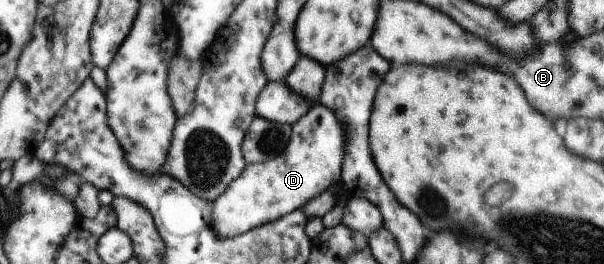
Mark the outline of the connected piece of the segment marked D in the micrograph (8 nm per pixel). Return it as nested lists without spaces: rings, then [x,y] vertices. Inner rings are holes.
[[[316,105],[304,117],[300,117],[291,129],[292,139],[282,157],[266,163],[246,165],[240,176],[226,187],[222,196],[212,202],[212,225],[218,237],[236,237],[277,221],[340,179],[344,131],[336,115],[330,115],[328,107]]]

